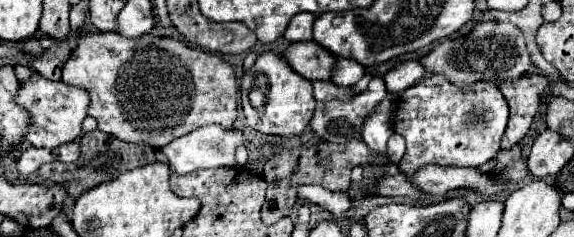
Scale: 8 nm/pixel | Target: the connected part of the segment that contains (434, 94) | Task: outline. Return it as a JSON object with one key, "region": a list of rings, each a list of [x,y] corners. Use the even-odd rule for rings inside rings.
{"region":[[[428,74],[418,84],[406,88],[400,94],[398,106],[394,110],[392,126],[406,140],[406,154],[400,160],[398,168],[404,174],[410,174],[426,164],[478,168],[478,166],[486,164],[488,160],[492,160],[496,156],[496,152],[500,150],[500,138],[506,130],[506,124],[508,124],[508,104],[494,82],[480,80],[480,82],[466,86],[466,88],[458,88],[456,84],[450,84],[446,80],[446,76]]]}

